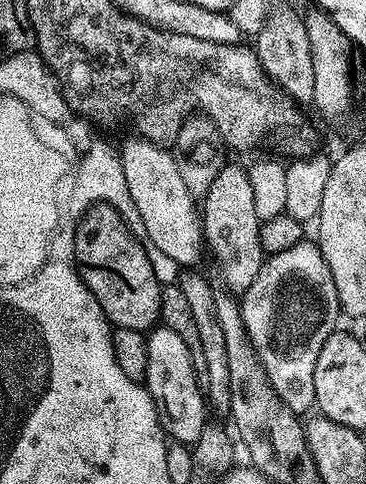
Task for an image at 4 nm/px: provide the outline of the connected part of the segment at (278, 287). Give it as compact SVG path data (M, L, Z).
M302 241L296 244L295 247L288 248L285 252L277 252L268 256L264 264L261 265L259 275L255 277L251 287L241 295L241 314L243 315L244 325L247 327L248 334L251 335L252 345L256 347L258 355L260 355L261 362L264 369L267 371L268 378L272 381L272 386L275 387L276 393L285 403L287 407L292 409L293 413L298 415L306 414L305 411L313 409L316 404L315 401L315 364L319 359L320 348L326 343L326 340L336 332L336 323L341 316L340 301L338 299L338 289L335 287L334 276L331 275L330 268L327 267L326 261L322 257L321 250L317 248L314 242Z

